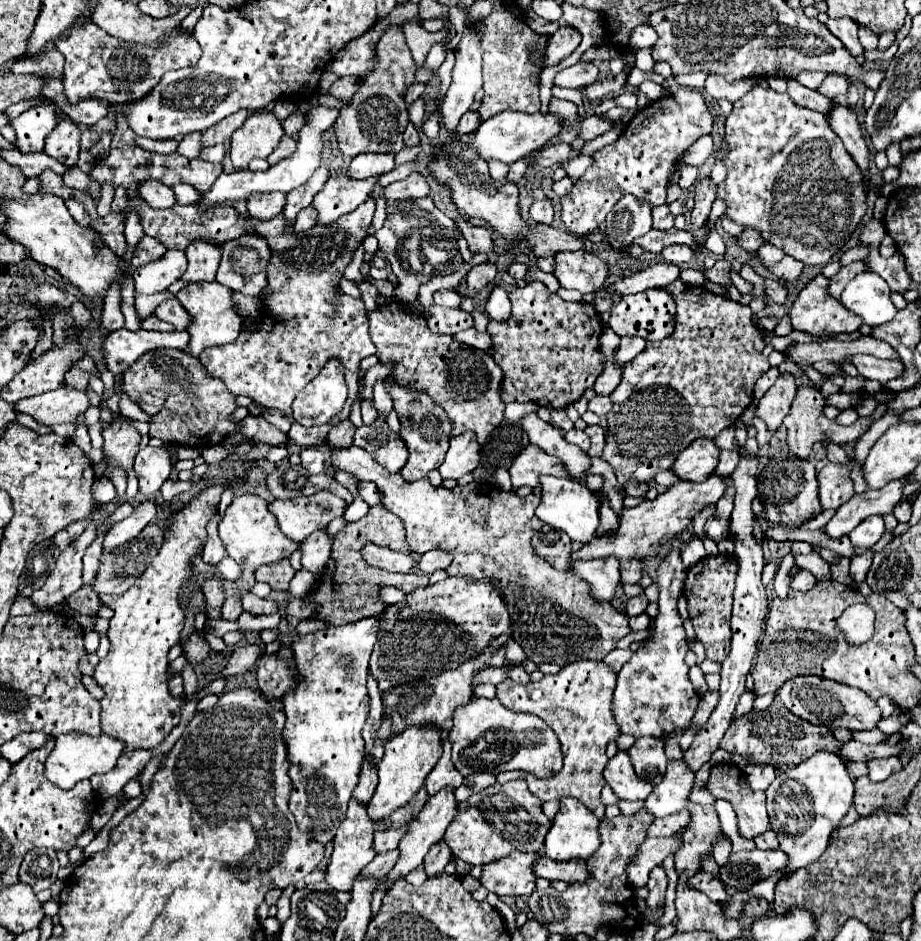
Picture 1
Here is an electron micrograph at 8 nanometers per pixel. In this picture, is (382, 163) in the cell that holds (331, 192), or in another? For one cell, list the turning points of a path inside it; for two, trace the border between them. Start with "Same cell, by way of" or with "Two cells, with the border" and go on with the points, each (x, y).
Two cells, with the border (344, 173), (353, 180), (364, 180), (365, 178), (372, 178), (375, 176), (379, 177)

